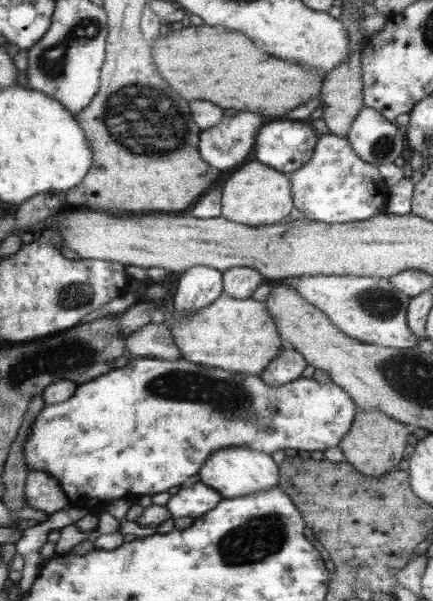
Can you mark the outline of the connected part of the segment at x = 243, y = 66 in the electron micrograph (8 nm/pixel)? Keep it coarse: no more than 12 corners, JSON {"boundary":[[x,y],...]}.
{"boundary":[[181,27],[153,43],[185,99],[283,115],[324,75],[245,35]]}

